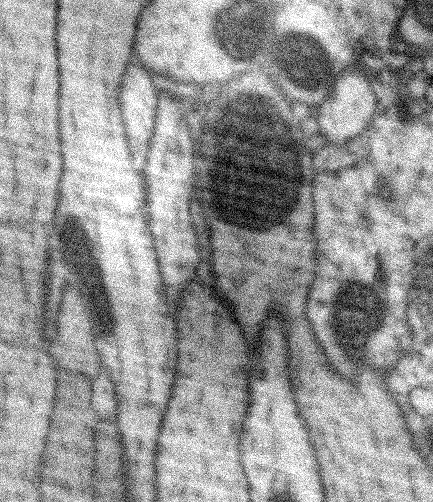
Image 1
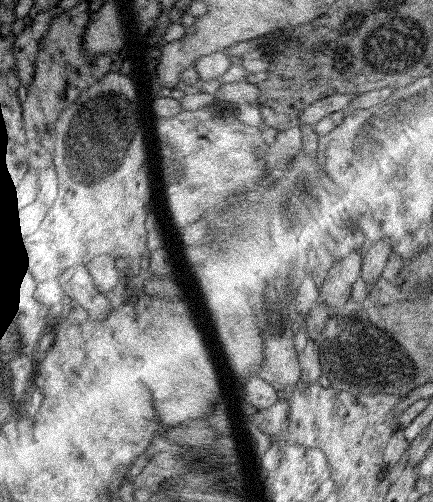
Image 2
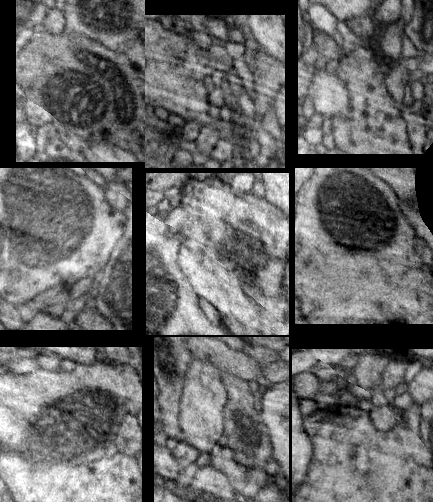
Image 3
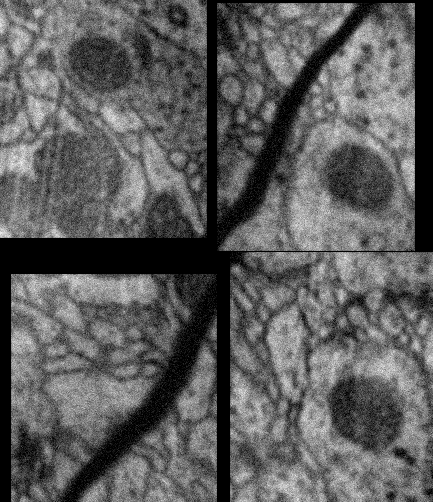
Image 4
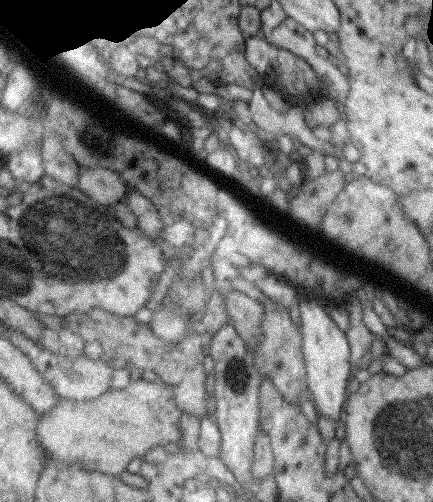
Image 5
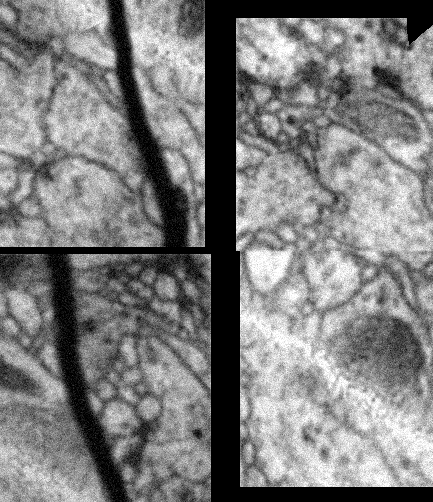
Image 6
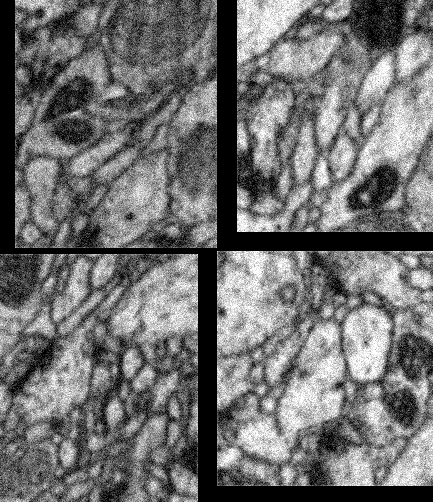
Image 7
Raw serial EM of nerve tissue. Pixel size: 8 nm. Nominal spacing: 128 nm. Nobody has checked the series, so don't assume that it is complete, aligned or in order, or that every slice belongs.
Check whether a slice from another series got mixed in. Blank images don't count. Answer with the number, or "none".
1

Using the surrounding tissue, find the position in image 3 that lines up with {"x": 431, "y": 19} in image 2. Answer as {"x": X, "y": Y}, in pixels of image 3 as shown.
{"x": 38, "y": 72}

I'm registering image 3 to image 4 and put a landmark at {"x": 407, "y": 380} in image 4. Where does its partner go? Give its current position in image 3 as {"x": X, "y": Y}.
{"x": 419, "y": 451}

